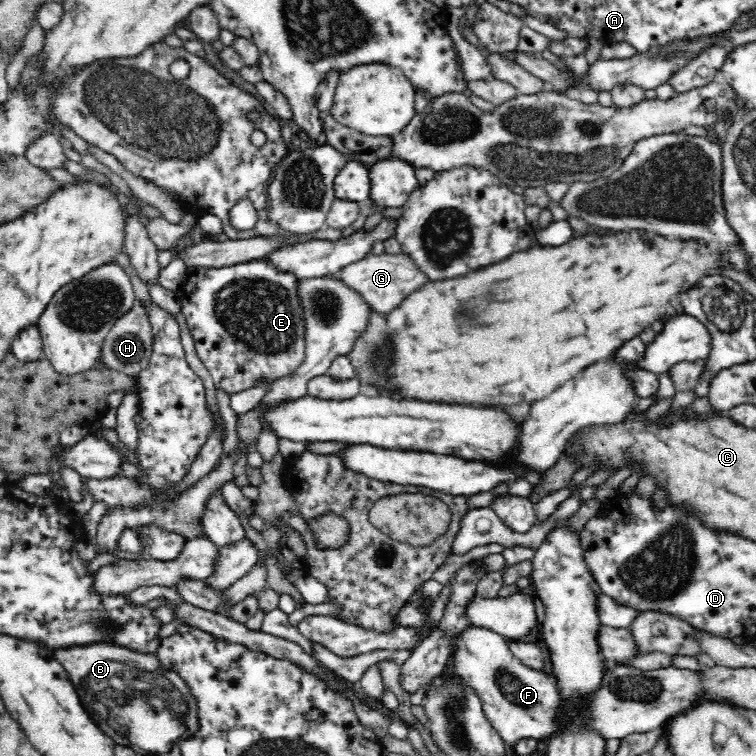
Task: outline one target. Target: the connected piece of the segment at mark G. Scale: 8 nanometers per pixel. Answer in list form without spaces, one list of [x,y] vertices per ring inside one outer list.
[[[370,252],[361,260],[341,268],[338,275],[348,286],[360,291],[368,299],[372,308],[383,315],[388,314],[387,312],[396,308],[408,294],[412,294],[428,282],[427,276],[420,272],[414,262],[403,253],[392,255],[387,253],[372,254]]]

